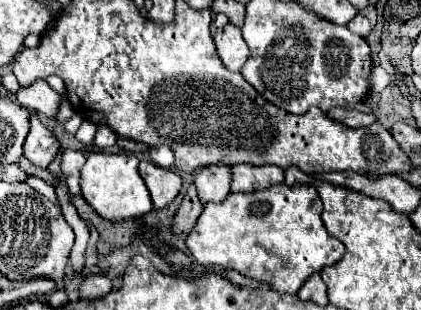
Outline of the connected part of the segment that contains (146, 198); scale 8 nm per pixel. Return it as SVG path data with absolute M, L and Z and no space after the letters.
M92 152L82 166L82 196L86 202L106 220L118 222L128 218L140 218L152 210L152 200L144 180L138 174L136 154L102 154Z

